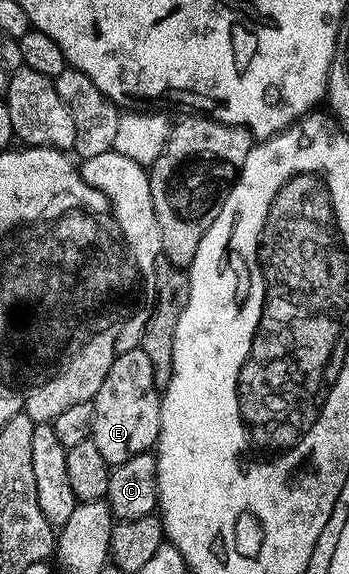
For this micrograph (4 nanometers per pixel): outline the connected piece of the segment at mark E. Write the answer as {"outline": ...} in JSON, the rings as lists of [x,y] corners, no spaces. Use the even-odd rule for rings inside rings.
{"outline":[[[141,347],[119,352],[112,367],[108,367],[108,376],[94,396],[90,432],[90,440],[96,443],[107,465],[119,465],[157,446],[162,426],[162,398],[160,385],[154,382],[154,377],[156,370],[152,367],[152,359],[144,355]]]}

